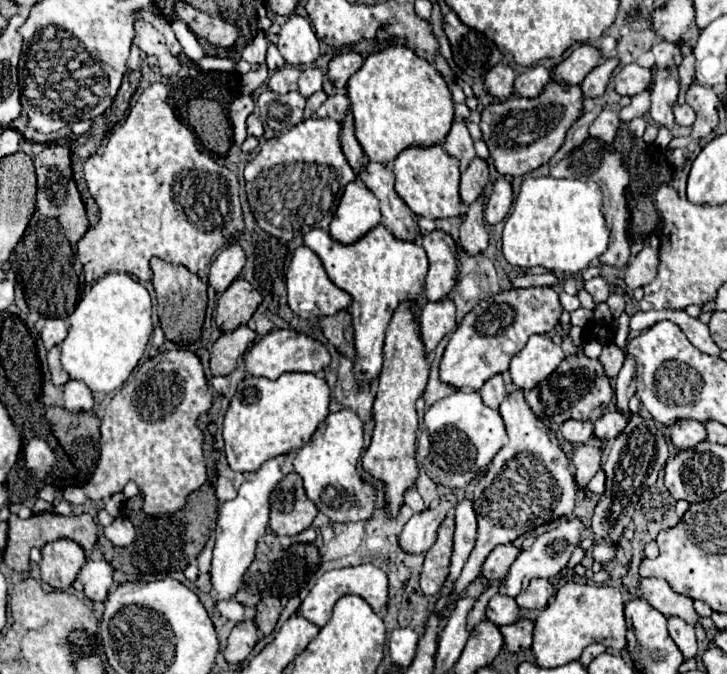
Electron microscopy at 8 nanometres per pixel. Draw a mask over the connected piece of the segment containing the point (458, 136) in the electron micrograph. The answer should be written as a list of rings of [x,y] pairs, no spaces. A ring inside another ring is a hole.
[[[455,120],[453,126],[451,126],[451,132],[443,144],[445,152],[449,156],[455,156],[459,158],[461,162],[461,172],[469,166],[469,162],[475,158],[475,148],[473,148],[473,138],[469,136],[469,130],[467,126],[461,122],[461,120]]]

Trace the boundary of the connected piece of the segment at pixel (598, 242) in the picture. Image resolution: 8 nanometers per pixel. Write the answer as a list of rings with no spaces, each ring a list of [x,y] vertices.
[[[553,176],[525,178],[503,228],[503,256],[523,270],[543,266],[553,272],[585,270],[609,246],[609,232],[601,214],[601,190],[593,182],[557,180]]]

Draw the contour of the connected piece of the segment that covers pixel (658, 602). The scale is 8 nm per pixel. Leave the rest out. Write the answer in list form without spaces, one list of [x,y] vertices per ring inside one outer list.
[[[643,578],[641,580],[641,592],[643,592],[643,598],[653,608],[657,608],[661,614],[665,614],[665,616],[679,616],[679,618],[683,618],[691,626],[697,624],[699,614],[693,608],[693,600],[673,592],[673,588],[669,586],[667,580]]]

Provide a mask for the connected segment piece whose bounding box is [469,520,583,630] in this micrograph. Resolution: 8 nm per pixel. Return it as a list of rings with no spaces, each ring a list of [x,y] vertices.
[[[567,520],[567,522],[561,522],[555,530],[551,532],[545,532],[543,536],[539,536],[535,540],[535,544],[531,546],[531,550],[521,550],[519,558],[513,562],[513,568],[509,570],[509,576],[503,580],[503,586],[495,586],[491,584],[477,600],[477,604],[473,606],[473,610],[469,612],[469,630],[485,620],[485,604],[489,600],[489,596],[497,594],[497,592],[505,592],[507,596],[517,596],[521,590],[525,590],[529,586],[529,580],[533,578],[551,578],[555,574],[559,574],[559,570],[569,562],[575,546],[579,544],[579,536],[581,536],[581,530],[583,530],[583,524],[579,520]]]

